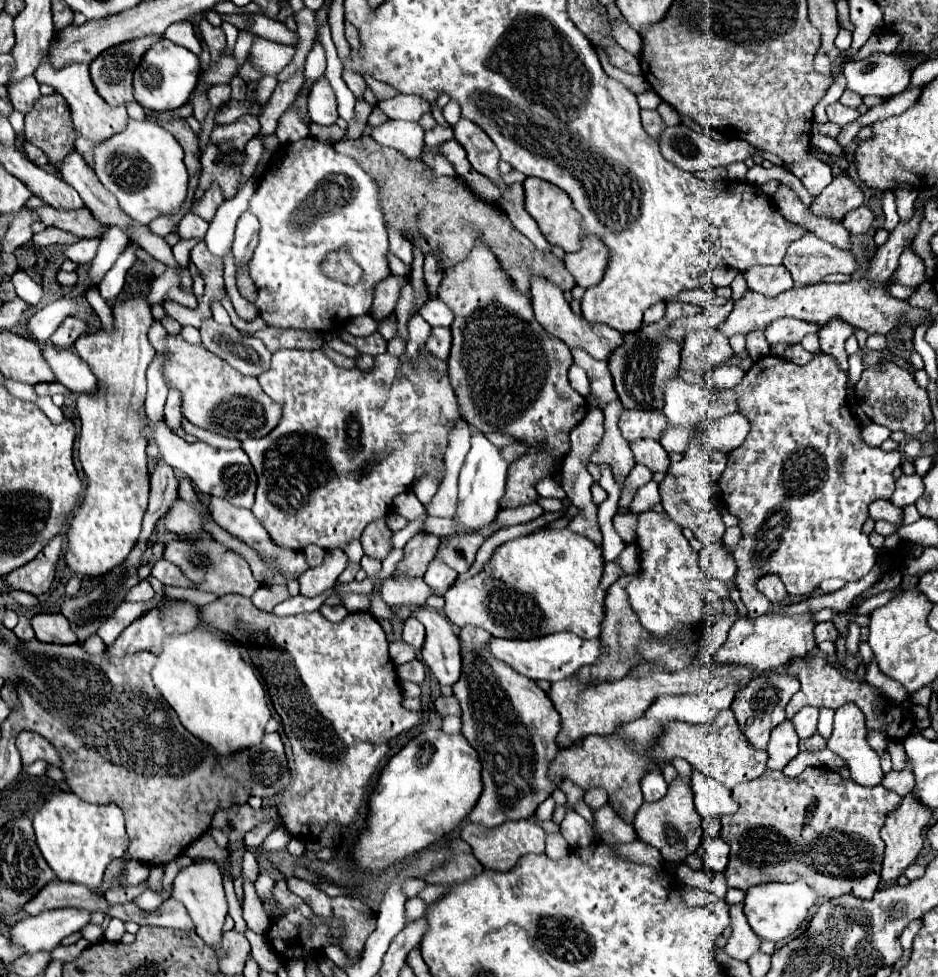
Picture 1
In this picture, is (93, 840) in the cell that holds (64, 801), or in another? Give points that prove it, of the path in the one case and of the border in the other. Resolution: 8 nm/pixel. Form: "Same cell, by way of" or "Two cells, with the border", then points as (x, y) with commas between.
Same cell, by way of (84, 819)

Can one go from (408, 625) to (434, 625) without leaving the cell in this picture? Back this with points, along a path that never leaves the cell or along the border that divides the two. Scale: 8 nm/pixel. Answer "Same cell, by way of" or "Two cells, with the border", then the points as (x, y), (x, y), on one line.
Two cells, with the border (414, 614), (415, 618), (417, 618), (419, 622), (422, 622), (424, 624), (426, 632), (423, 647), (419, 651)

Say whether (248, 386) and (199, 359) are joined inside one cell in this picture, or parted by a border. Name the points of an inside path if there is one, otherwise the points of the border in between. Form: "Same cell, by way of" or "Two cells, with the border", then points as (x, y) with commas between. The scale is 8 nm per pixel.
Same cell, by way of (207, 390)

